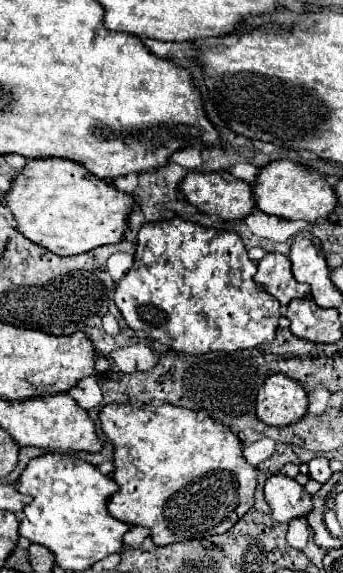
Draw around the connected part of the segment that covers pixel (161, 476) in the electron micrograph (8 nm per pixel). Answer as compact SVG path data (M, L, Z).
M107 404L99 412L99 420L103 434L115 448L113 480L119 486L107 502L107 510L113 518L125 524L147 528L157 546L223 534L253 506L257 470L243 458L239 438L231 430L223 430L211 418L197 420L193 410L173 404L141 408L129 404Z

